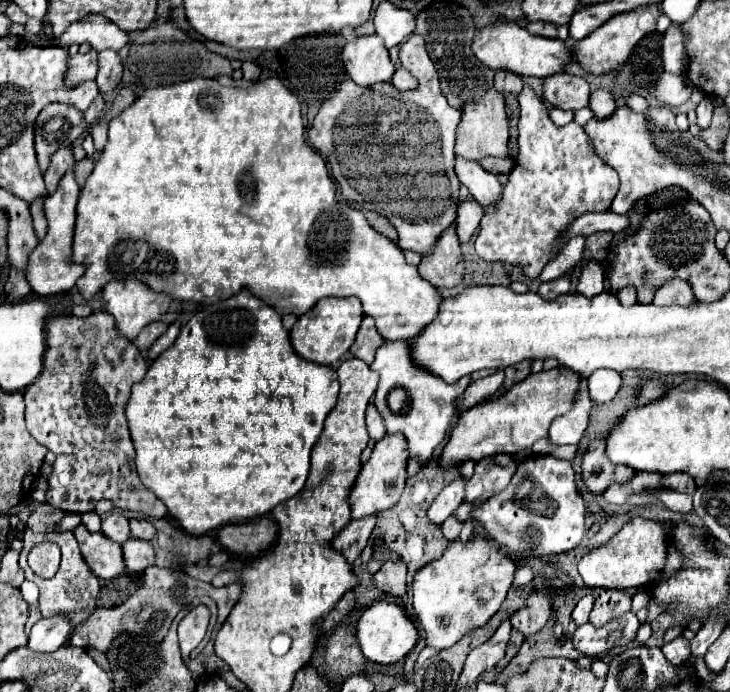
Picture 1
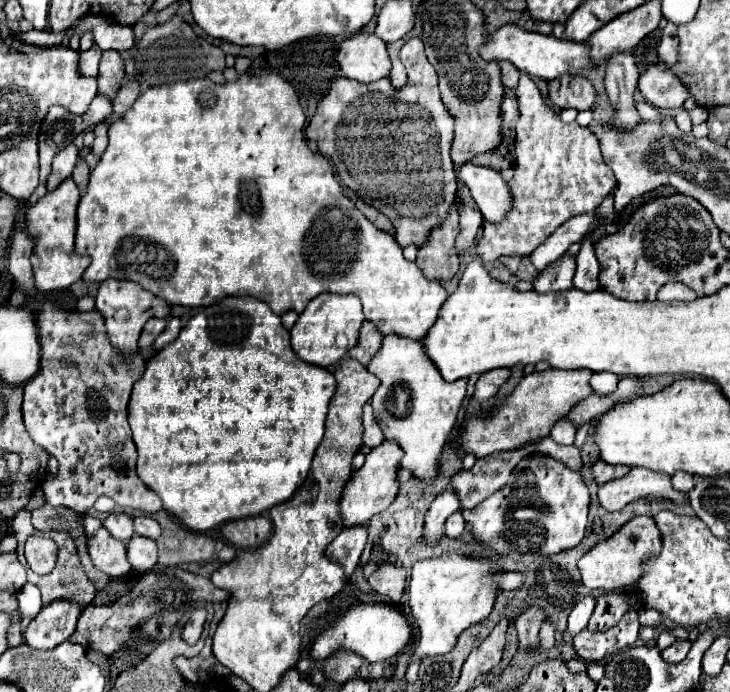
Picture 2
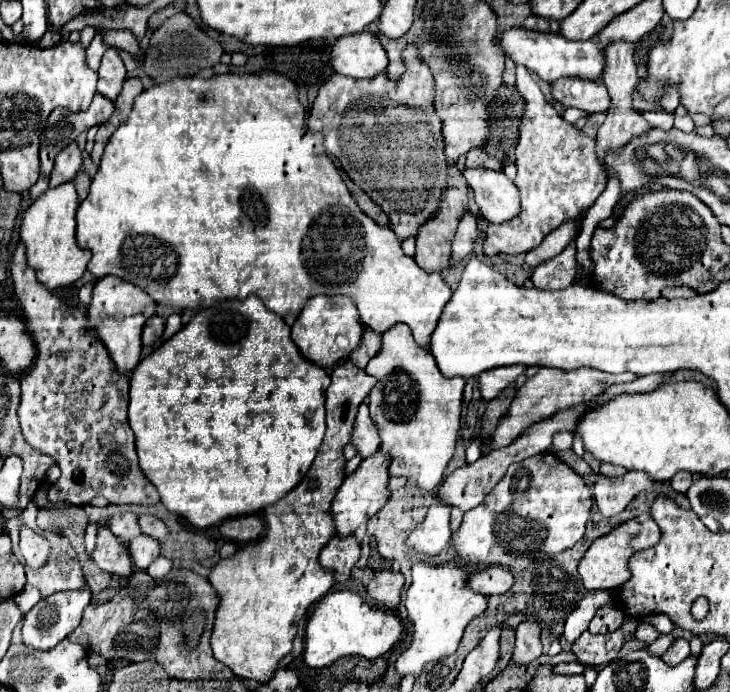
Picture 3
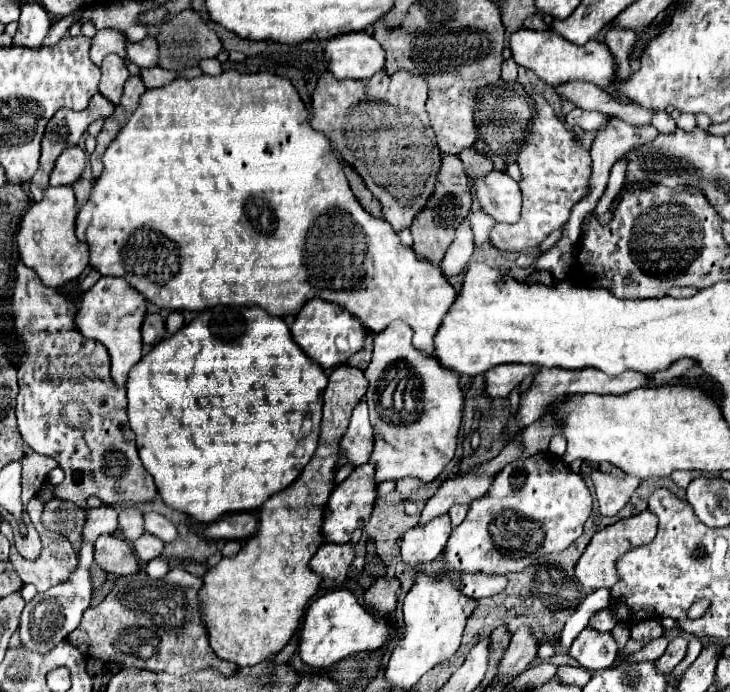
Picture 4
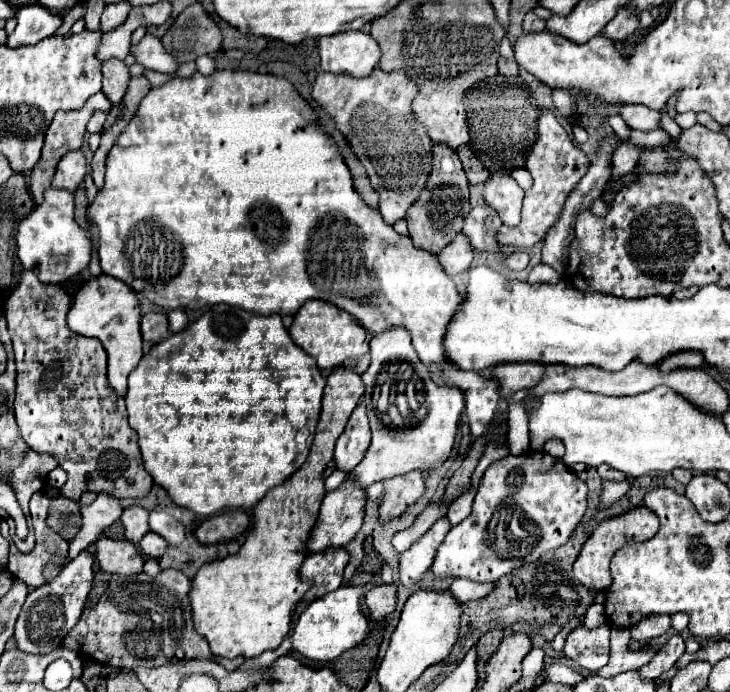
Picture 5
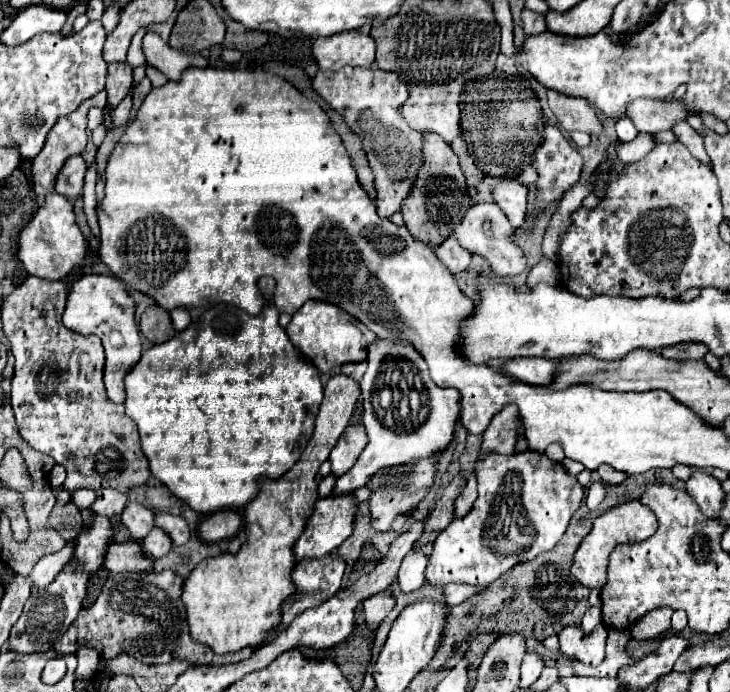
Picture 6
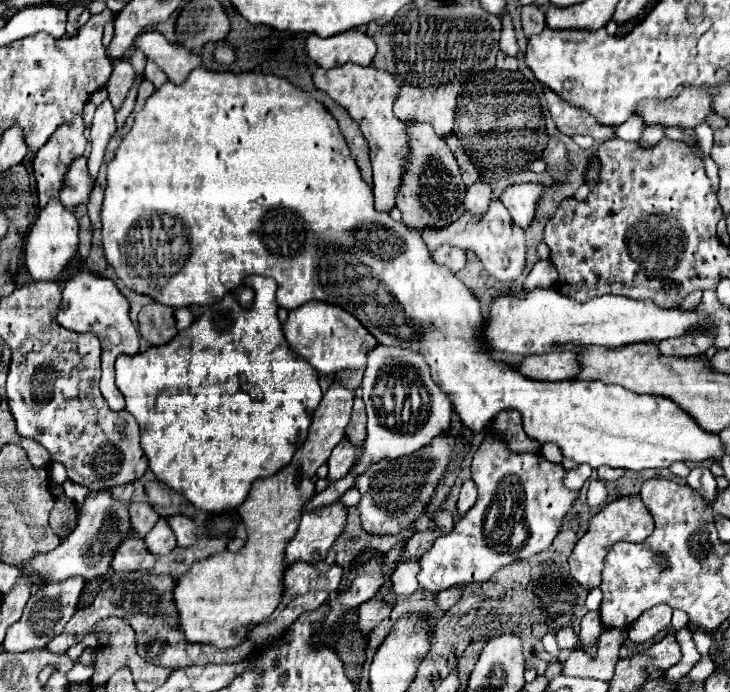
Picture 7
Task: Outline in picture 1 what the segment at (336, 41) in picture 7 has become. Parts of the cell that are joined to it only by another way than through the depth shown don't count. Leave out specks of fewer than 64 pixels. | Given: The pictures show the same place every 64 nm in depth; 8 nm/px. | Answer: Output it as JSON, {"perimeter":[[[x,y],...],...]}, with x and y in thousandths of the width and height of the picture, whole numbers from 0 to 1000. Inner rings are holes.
{"perimeter":[[[496,52],[474,64],[468,87],[477,110],[493,124],[510,124],[518,118],[534,118],[540,92],[534,90],[526,58],[512,52]]]}

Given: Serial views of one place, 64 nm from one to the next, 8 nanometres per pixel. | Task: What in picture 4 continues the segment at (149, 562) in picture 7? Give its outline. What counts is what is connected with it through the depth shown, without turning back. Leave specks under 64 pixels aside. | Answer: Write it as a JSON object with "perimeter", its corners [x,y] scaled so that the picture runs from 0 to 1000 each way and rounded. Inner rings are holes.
{"perimeter":[[[140,772],[132,780],[129,795],[129,812],[148,829],[159,832],[175,832],[189,827],[189,812],[175,789],[175,783],[156,777],[153,772]]]}

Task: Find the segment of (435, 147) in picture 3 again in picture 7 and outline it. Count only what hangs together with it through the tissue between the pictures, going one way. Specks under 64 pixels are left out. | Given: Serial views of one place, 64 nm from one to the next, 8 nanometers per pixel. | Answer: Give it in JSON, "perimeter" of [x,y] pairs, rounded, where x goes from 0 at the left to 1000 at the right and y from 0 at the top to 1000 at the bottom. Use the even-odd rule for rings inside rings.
{"perimeter":[[[471,92],[466,98],[430,101],[430,124],[436,130],[444,130],[460,150],[466,150],[485,176],[490,176],[499,199],[507,211],[507,234],[512,246],[512,295],[518,306],[534,306],[542,298],[542,283],[551,266],[551,249],[553,249],[553,228],[559,223],[559,202],[553,176],[548,176],[537,153],[548,136],[548,121],[540,116],[540,110],[529,101],[515,101],[512,95],[488,95],[488,92]]]}

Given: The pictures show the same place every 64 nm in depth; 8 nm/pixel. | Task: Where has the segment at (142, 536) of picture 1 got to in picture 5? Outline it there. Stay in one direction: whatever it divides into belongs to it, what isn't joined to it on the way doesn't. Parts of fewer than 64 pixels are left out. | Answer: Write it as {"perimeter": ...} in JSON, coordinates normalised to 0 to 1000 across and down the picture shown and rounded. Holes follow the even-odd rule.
{"perimeter":[[[208,737],[205,740],[205,769],[214,769],[222,775],[230,786],[247,786],[252,780],[252,760],[225,737]]]}

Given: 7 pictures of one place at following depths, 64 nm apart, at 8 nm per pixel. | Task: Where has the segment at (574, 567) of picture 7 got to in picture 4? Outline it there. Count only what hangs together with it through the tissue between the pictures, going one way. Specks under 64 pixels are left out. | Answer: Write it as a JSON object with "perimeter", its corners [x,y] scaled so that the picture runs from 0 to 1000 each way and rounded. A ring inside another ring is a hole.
{"perimeter":[[[877,740],[871,746],[863,746],[863,749],[855,749],[838,760],[830,760],[827,766],[816,769],[814,777],[808,780],[803,798],[797,801],[797,806],[792,809],[789,815],[789,835],[797,841],[797,847],[811,855],[811,853],[819,853],[819,850],[838,850],[849,835],[847,835],[847,824],[844,824],[844,809],[852,803],[852,798],[860,798],[863,792],[871,792],[871,789],[882,789],[882,786],[890,786],[896,780],[901,769],[901,754],[899,754],[899,746],[893,740]]]}

